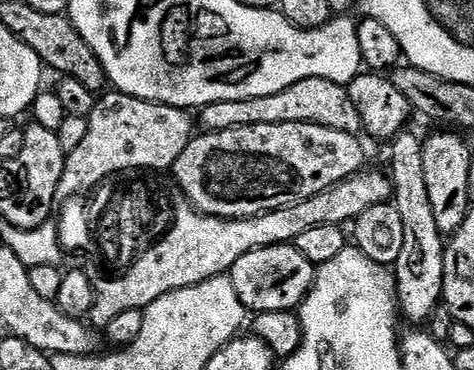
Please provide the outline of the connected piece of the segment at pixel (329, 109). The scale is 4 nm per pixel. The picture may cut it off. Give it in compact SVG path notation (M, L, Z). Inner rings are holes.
M308 77L304 81L296 81L296 85L288 85L288 89L280 89L280 93L272 93L268 97L252 97L248 101L216 101L209 103L208 106L201 108L202 123L200 119L200 127L203 132L223 131L224 129L236 129L237 127L247 127L248 125L276 125L277 123L311 123L312 125L324 125L328 129L340 129L349 135L358 135L362 131L362 122L360 121L360 113L356 113L356 105L352 105L352 97L349 90L345 86L342 87L338 83L334 83L333 78L321 79L320 77Z

